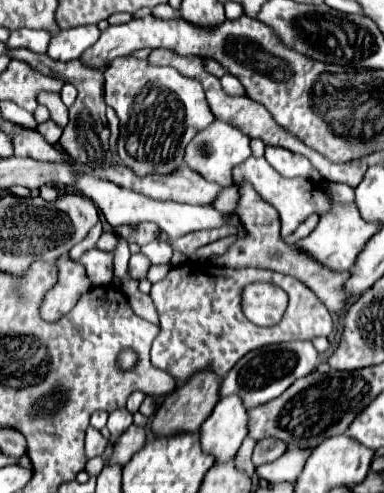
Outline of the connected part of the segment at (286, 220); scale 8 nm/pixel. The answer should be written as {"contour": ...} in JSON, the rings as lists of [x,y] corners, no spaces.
{"contour":[[[251,156],[247,162],[237,166],[237,170],[233,170],[233,176],[235,176],[237,184],[241,180],[249,180],[253,184],[253,188],[259,192],[259,196],[279,212],[281,234],[291,234],[311,214],[329,212],[329,200],[323,194],[315,192],[317,184],[313,184],[311,180],[303,180],[303,178],[283,178],[265,158],[253,158]]]}

